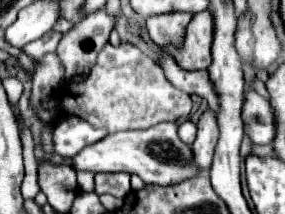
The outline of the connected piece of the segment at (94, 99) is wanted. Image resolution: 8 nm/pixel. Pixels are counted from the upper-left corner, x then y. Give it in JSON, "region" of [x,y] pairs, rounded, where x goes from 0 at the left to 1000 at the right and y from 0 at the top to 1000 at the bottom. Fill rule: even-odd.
{"region":[[[386,196],[344,252],[344,280],[302,374],[225,393],[211,411],[211,523],[274,542],[330,598],[372,598],[379,626],[526,598],[561,570],[618,570],[674,514],[674,467],[604,402],[575,327],[477,215],[428,196],[414,224]]]}

